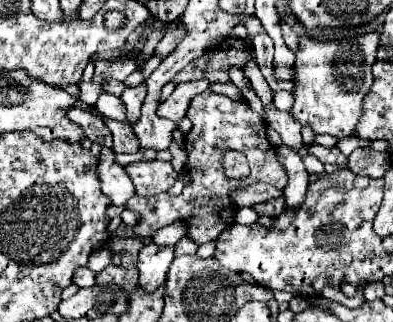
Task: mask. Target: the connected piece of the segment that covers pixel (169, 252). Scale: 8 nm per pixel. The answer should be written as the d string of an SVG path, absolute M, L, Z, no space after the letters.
M149 243L139 253L139 283L147 291L155 291L167 277L169 265L175 257L175 245L159 247Z

